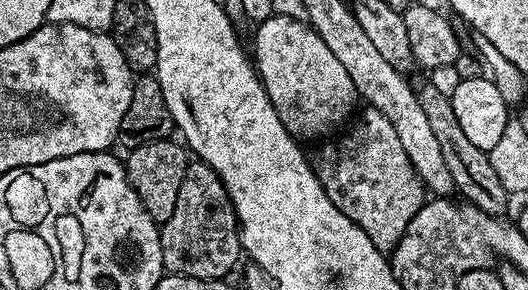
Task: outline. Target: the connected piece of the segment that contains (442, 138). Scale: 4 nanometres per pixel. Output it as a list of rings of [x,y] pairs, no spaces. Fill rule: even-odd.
[[[436,83],[418,84],[416,91],[419,107],[423,107],[431,131],[435,134],[435,140],[439,143],[439,147],[443,147],[443,159],[447,162],[447,171],[451,171],[454,190],[458,194],[461,192],[465,196],[462,198],[479,211],[490,213],[492,217],[501,217],[511,201],[511,194],[503,187],[503,183],[499,183],[499,174],[495,171],[495,167],[491,167],[488,152],[475,147],[475,143],[467,140],[467,135],[461,130],[459,118],[455,116],[455,107],[451,107],[449,102],[450,97],[443,95],[443,91],[439,91]]]

